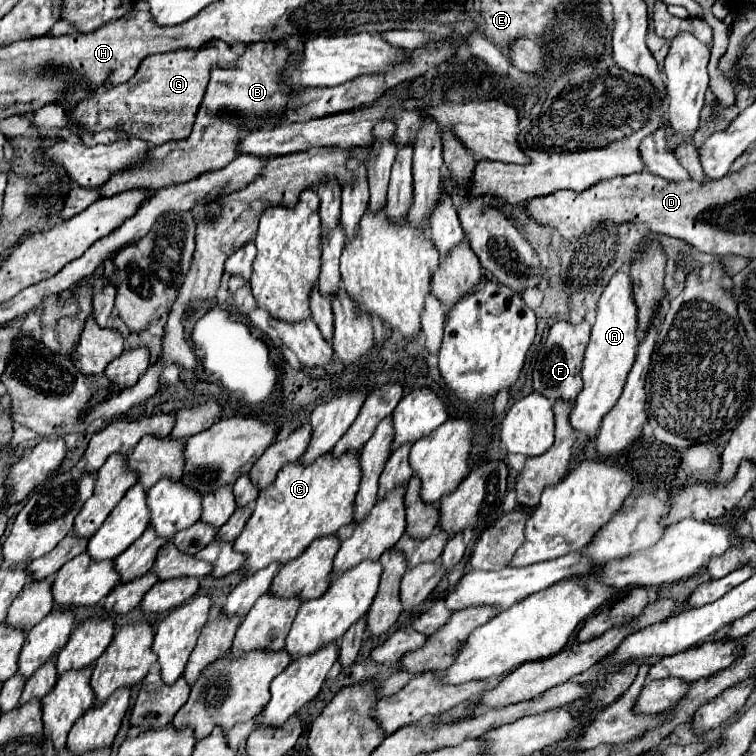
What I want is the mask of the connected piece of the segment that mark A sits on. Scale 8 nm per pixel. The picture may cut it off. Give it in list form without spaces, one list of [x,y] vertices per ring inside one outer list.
[[[623,268],[609,280],[609,284],[605,286],[599,298],[597,320],[593,324],[591,342],[587,346],[581,368],[581,378],[585,382],[585,388],[575,398],[575,408],[571,410],[571,424],[583,436],[595,436],[603,416],[613,406],[613,402],[617,402],[617,396],[621,394],[625,378],[633,366],[637,346],[639,346],[637,306],[633,300],[633,286],[629,282],[629,274]]]

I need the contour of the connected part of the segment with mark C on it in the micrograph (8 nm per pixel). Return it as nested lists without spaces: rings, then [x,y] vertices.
[[[325,454],[311,466],[299,466],[299,462],[283,466],[277,480],[259,492],[253,514],[233,544],[233,550],[245,554],[243,576],[257,572],[271,562],[283,566],[299,558],[313,540],[333,536],[341,526],[351,524],[353,498],[359,490],[359,480],[361,470],[357,454],[345,454],[341,458],[331,458]]]

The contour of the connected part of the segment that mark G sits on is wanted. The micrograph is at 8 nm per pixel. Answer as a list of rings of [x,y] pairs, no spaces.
[[[213,40],[199,50],[183,48],[165,54],[151,54],[145,58],[133,78],[119,86],[109,86],[95,96],[81,100],[71,112],[71,122],[91,132],[107,128],[123,130],[127,136],[147,140],[151,146],[159,146],[169,140],[181,140],[191,134],[197,108],[205,96],[209,74],[213,66],[237,66],[239,54],[227,42]]]

